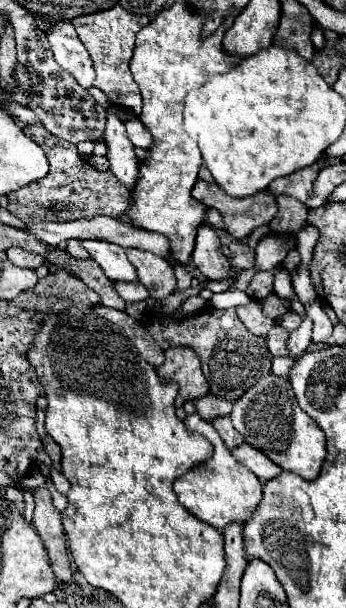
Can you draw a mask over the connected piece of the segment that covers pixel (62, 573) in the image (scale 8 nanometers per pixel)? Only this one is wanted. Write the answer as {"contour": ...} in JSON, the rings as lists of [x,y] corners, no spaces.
{"contour":[[[37,488],[35,490],[35,514],[33,514],[31,524],[47,548],[49,564],[53,568],[55,578],[59,582],[69,584],[71,582],[71,562],[69,562],[67,538],[65,538],[59,514],[61,512],[51,504],[49,490]]]}

